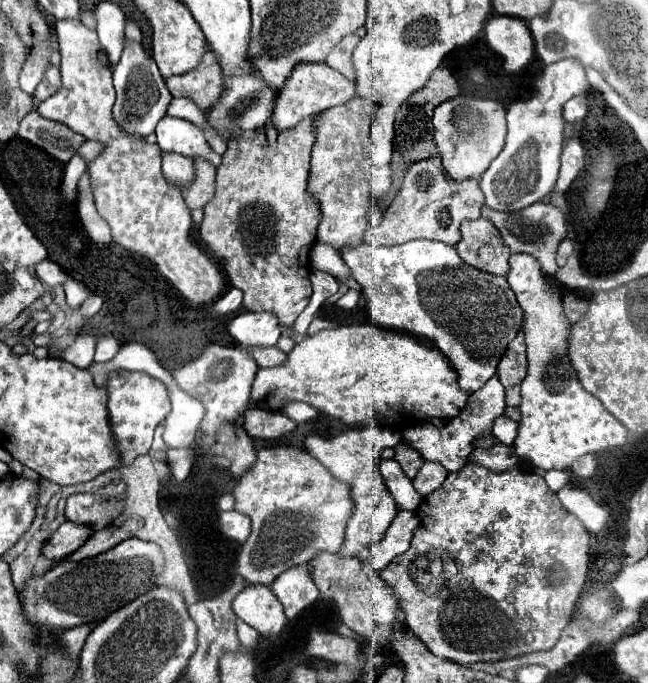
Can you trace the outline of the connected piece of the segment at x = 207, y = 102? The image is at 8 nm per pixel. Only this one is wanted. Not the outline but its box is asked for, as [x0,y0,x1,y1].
[165,48,223,112]

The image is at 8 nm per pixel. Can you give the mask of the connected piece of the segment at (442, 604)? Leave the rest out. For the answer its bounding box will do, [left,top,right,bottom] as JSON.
[383,464,589,664]

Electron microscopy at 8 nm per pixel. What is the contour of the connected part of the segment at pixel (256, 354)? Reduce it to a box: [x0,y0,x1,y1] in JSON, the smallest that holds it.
[247,346,283,368]

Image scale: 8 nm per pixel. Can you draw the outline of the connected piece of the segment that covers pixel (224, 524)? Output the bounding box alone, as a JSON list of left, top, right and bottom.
[219,510,251,544]

